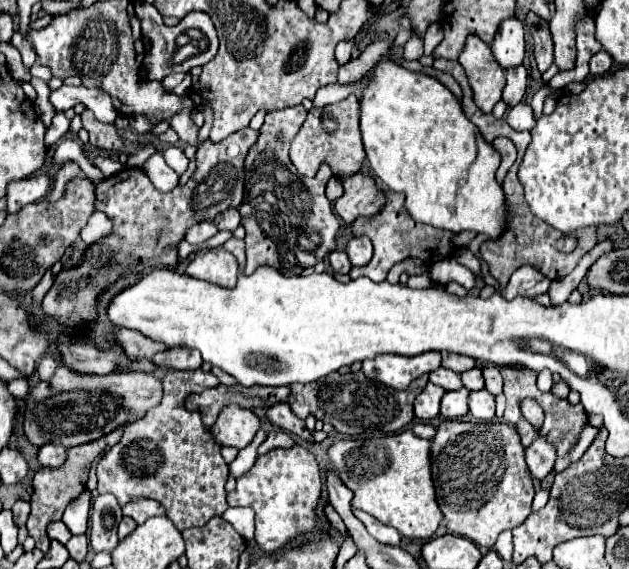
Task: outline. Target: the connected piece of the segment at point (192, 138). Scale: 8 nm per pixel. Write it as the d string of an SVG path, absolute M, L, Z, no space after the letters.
M182 109L171 119L171 127L177 131L179 139L187 145L193 145L197 149L195 157L197 157L197 169L191 175L191 179L183 185L173 189L171 193L161 193L157 191L149 177L145 175L143 169L131 169L125 167L123 171L119 171L117 175L95 183L95 209L103 211L109 215L109 219L113 221L113 233L101 241L97 241L97 245L91 245L85 251L85 259L81 261L81 265L77 269L69 269L69 271L61 271L55 277L55 285L47 291L45 299L43 299L43 309L47 315L57 317L59 323L63 325L65 335L59 337L59 345L61 345L61 353L65 357L65 363L79 371L79 373L95 373L95 375L107 375L113 371L123 371L127 365L127 357L119 351L119 349L109 349L107 353L97 351L91 343L83 341L81 337L67 337L69 331L73 331L73 327L77 327L83 319L95 319L95 297L101 293L101 289L105 289L111 281L119 279L125 273L141 273L143 267L155 267L155 265L167 265L167 267L175 267L177 265L177 243L183 239L185 229L189 229L191 225L199 223L199 221L207 221L207 219L215 219L215 215L223 213L229 207L239 207L243 201L243 185L245 185L245 157L249 153L249 149L253 147L253 143L257 141L259 131L245 127L241 131L235 131L233 135L229 135L227 139L213 143L211 139L201 141L199 139L199 127L193 123L190 117L191 111L189 109Z

